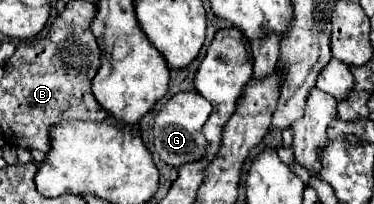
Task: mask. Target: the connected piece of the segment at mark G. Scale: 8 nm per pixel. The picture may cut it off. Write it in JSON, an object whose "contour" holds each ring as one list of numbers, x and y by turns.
{"contour":[[178,92,166,102,166,106,158,112,154,120,154,146,162,162,180,168,182,164,198,162,206,156,208,140,202,134,202,126,206,124,210,112,212,112,210,102,202,98,198,92]]}

